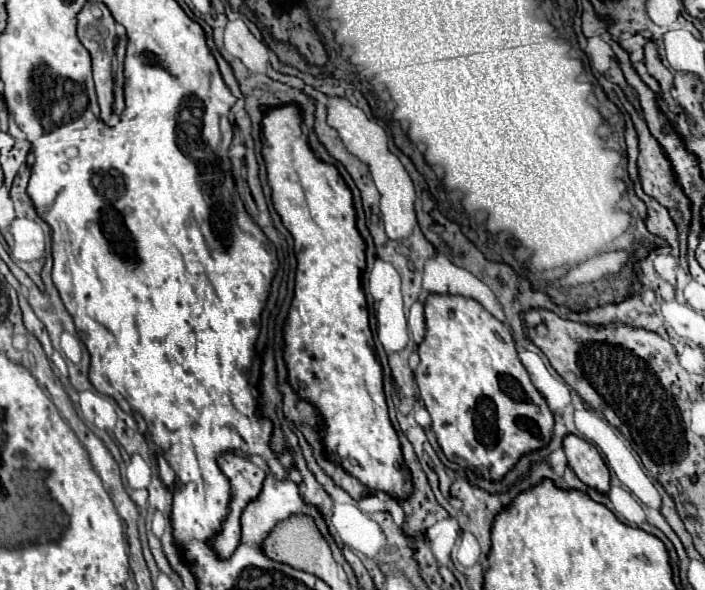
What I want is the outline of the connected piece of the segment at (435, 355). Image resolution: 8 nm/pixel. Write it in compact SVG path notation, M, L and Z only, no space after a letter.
M428 294L424 300L426 334L418 344L420 364L414 372L420 398L432 416L432 430L446 458L476 470L490 480L500 480L524 452L546 446L552 438L554 416L542 394L534 388L526 368L518 360L510 328L496 320L480 302L468 296Z

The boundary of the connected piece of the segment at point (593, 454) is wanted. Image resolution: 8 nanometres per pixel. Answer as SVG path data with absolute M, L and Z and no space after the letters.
M566 434L562 448L568 458L568 466L576 472L576 476L584 484L588 484L600 492L608 492L610 472L608 472L608 466L602 460L602 456L594 444L588 444L580 436Z

